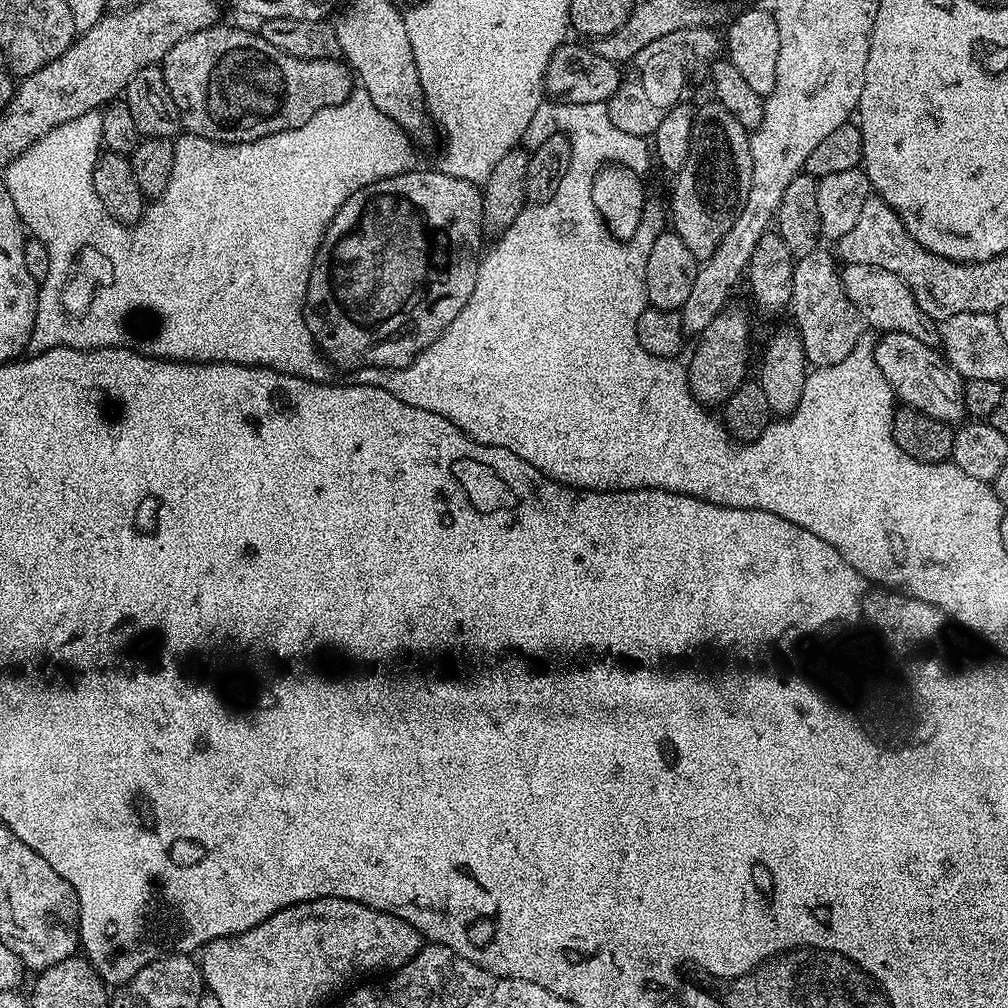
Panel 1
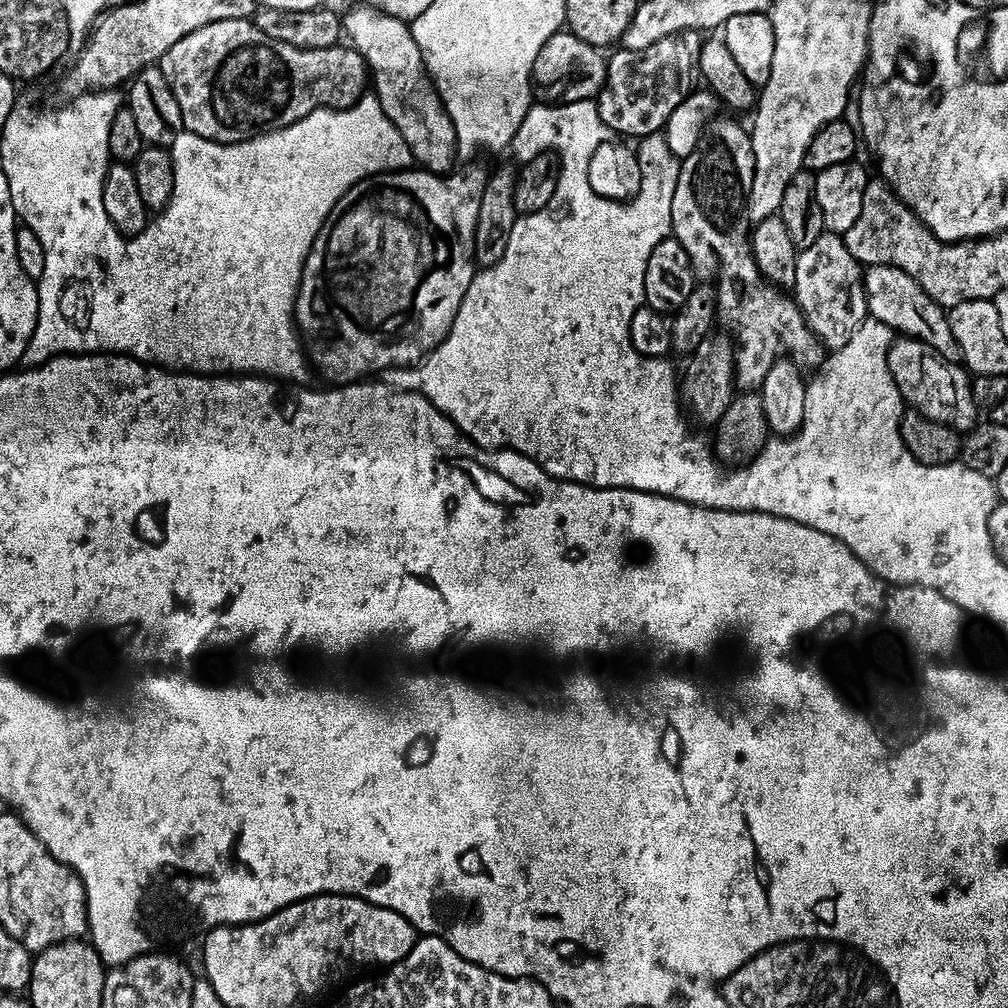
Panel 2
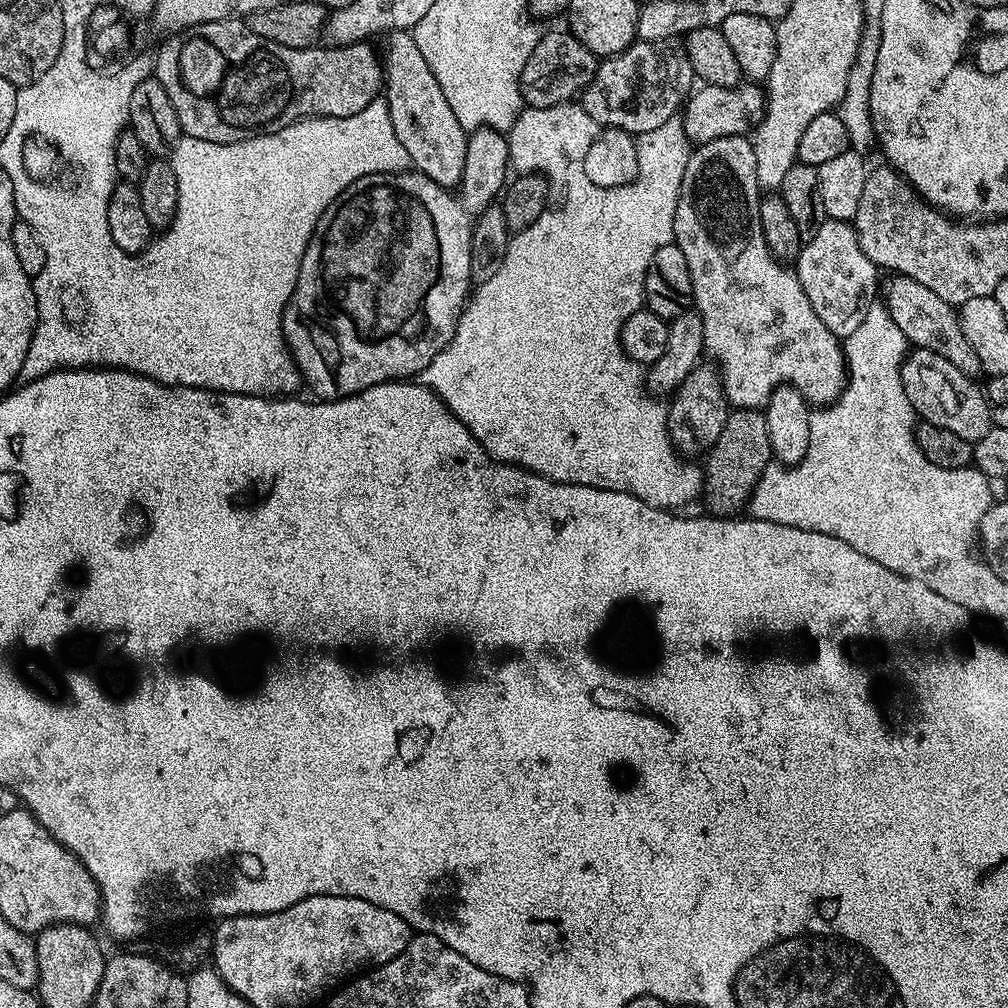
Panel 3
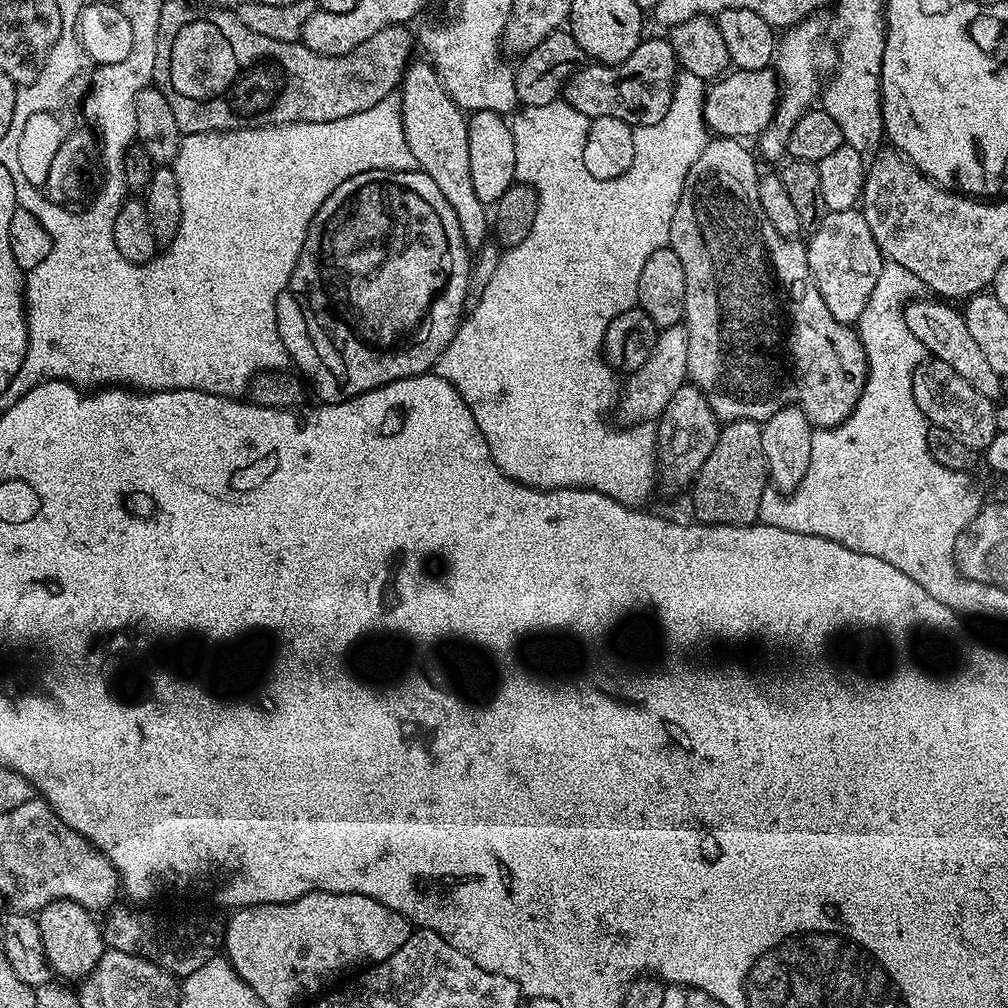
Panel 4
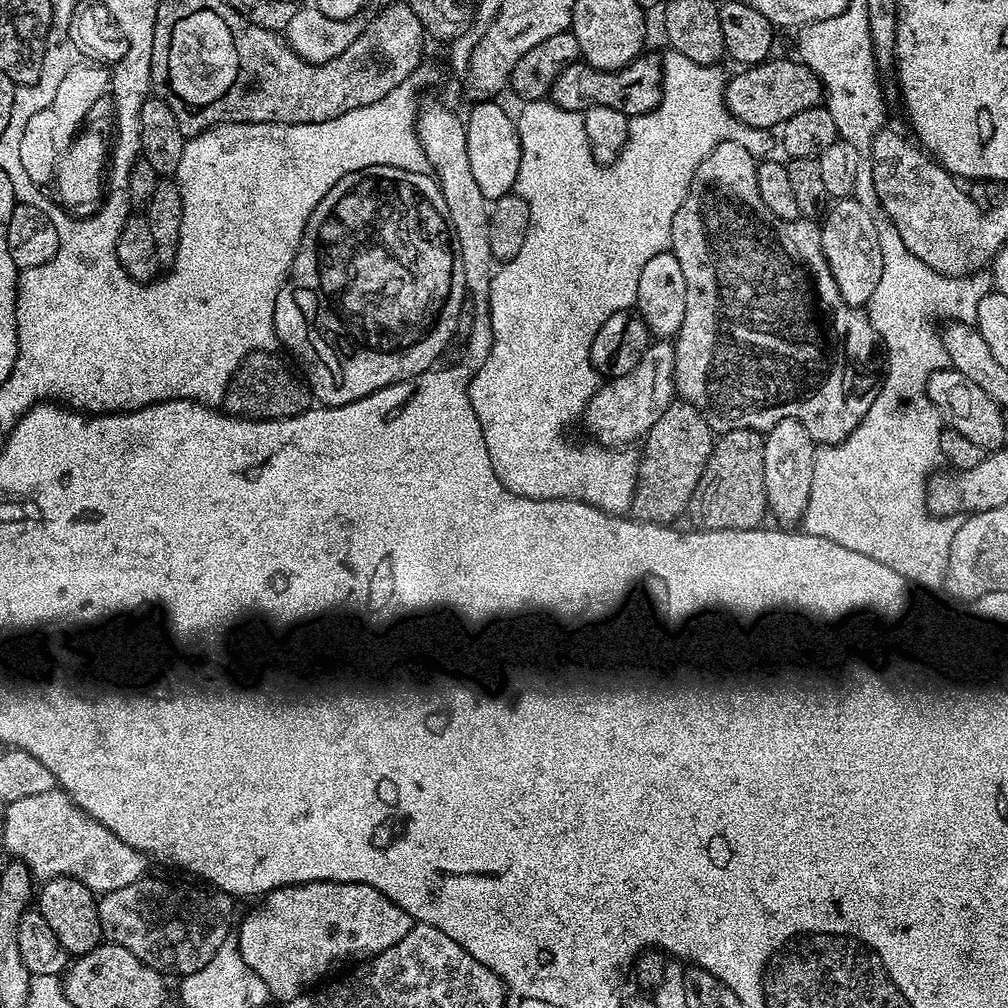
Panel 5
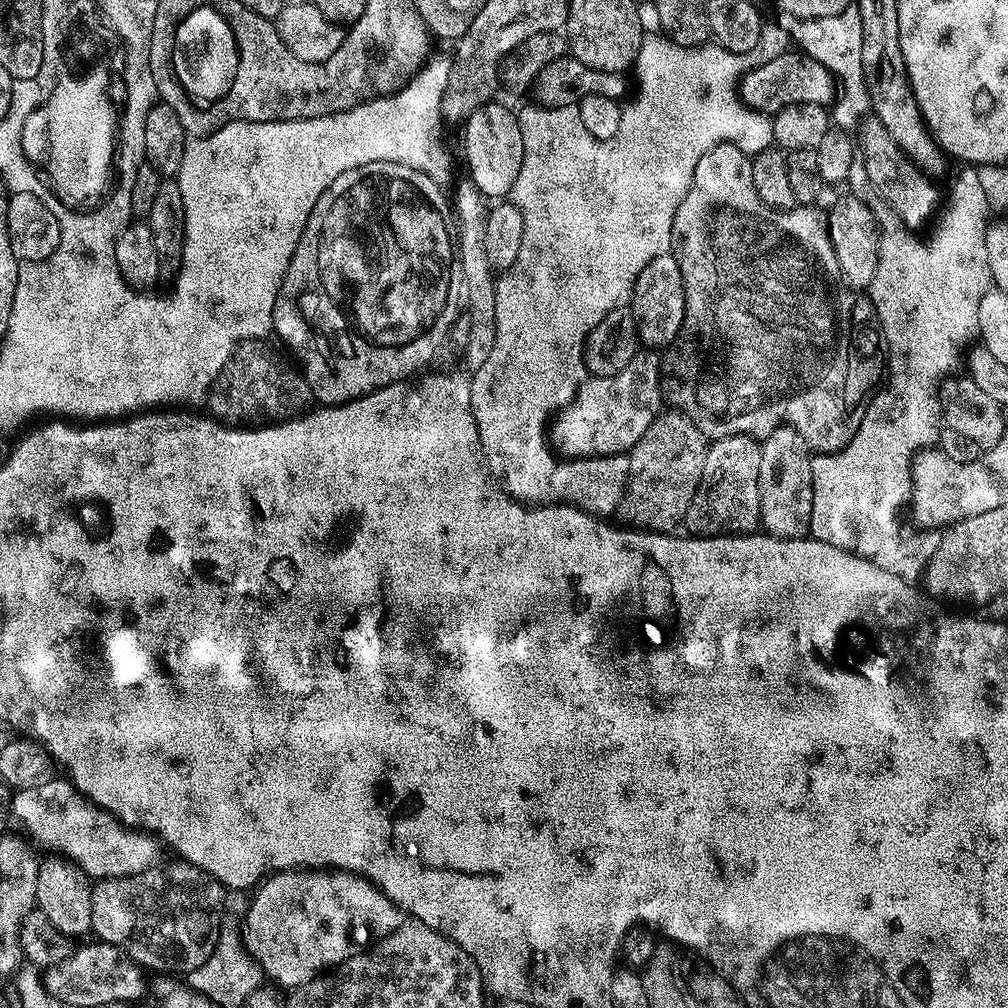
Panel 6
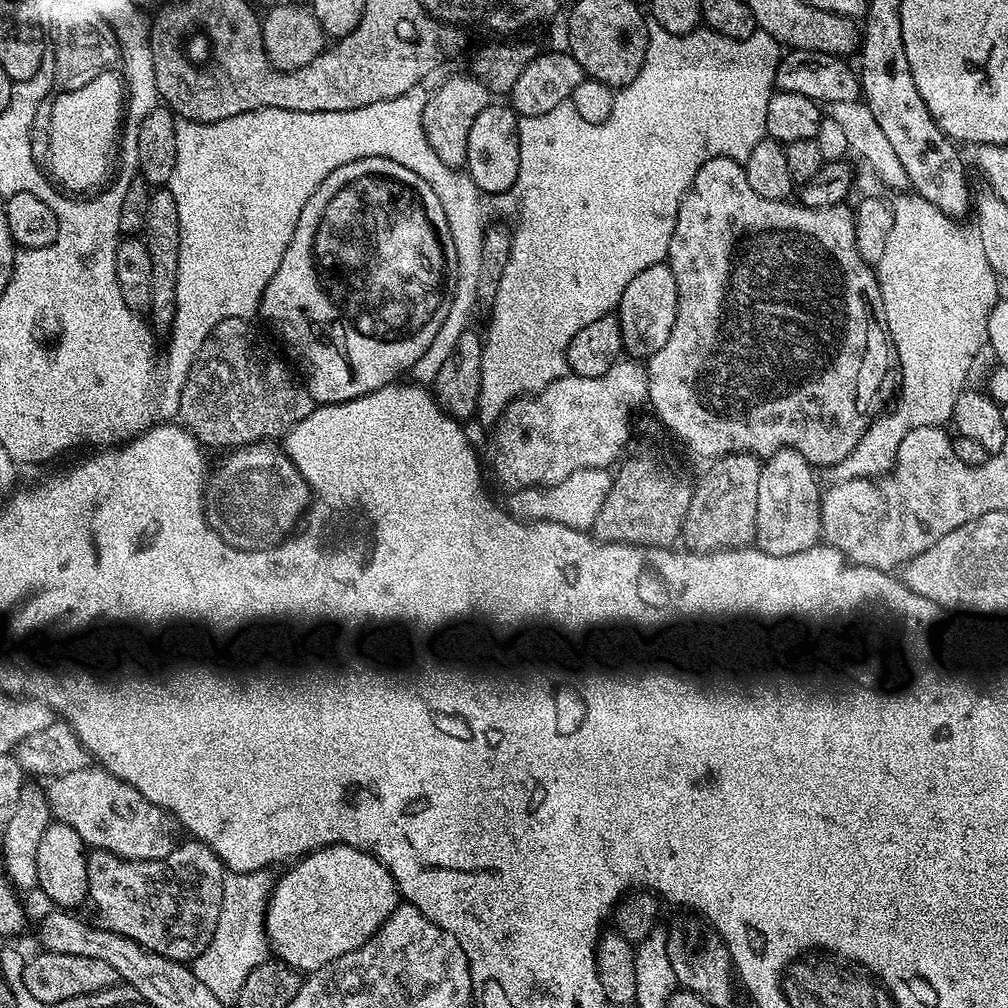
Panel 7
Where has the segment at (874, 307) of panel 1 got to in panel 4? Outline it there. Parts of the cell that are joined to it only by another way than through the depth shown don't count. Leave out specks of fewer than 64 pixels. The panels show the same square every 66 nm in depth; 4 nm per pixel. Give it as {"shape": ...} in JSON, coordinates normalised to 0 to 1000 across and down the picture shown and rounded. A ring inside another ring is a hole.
{"shape":[[[923,296],[927,298],[910,297],[902,301],[899,306],[901,321],[905,324],[905,330],[912,335],[917,344],[918,350],[922,354],[938,359],[942,367],[950,367],[970,391],[978,391],[985,399],[993,396],[992,392],[992,373],[982,363],[982,359],[966,339],[966,334],[962,331],[962,323],[958,323],[956,311],[951,305],[943,306],[943,301],[938,300],[933,296]]]}

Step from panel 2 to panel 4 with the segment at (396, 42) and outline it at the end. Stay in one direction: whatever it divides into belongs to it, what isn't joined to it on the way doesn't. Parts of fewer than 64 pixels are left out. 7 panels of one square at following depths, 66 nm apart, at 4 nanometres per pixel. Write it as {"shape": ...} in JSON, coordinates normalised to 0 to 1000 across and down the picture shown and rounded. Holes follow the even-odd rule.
{"shape":[[[406,63],[395,88],[397,120],[403,145],[407,145],[407,153],[411,153],[412,166],[422,171],[431,185],[438,188],[438,196],[446,200],[446,208],[450,208],[450,216],[454,216],[454,224],[458,228],[460,243],[466,248],[475,248],[486,238],[486,210],[474,196],[466,177],[465,116],[448,100],[447,93],[440,88],[428,63],[420,63]]]}

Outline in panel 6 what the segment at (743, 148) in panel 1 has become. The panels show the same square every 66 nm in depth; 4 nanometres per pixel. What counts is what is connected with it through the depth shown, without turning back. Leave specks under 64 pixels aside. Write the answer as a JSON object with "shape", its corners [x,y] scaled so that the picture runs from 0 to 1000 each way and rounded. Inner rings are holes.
{"shape":[[[727,143],[708,145],[708,149],[696,153],[692,166],[688,168],[685,188],[681,188],[681,196],[677,196],[677,204],[673,204],[673,212],[669,212],[667,225],[666,253],[671,255],[673,268],[677,268],[677,280],[681,288],[681,312],[675,333],[666,350],[668,351],[667,373],[671,377],[658,378],[657,393],[662,400],[663,397],[667,400],[664,402],[668,406],[683,413],[685,419],[703,438],[716,437],[725,433],[759,435],[770,425],[781,423],[793,431],[807,449],[826,450],[836,447],[844,438],[862,401],[865,400],[867,386],[875,377],[875,362],[879,357],[879,337],[871,324],[868,314],[869,305],[863,300],[850,304],[849,325],[845,325],[844,292],[846,291],[839,285],[833,273],[829,248],[825,243],[824,235],[821,234],[821,215],[817,210],[813,211],[812,207],[813,205],[810,204],[791,204],[785,207],[786,222],[782,222],[783,215],[779,211],[760,204],[760,200],[752,196],[752,188],[748,188],[748,169],[743,152],[732,149],[732,145]]]}

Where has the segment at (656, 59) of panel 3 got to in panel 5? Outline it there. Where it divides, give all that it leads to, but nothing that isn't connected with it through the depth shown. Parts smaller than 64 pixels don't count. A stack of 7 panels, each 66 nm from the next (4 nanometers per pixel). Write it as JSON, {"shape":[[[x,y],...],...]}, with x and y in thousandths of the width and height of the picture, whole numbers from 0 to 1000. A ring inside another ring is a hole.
{"shape":[[[636,54],[620,67],[602,71],[586,67],[584,63],[572,62],[562,64],[548,78],[546,99],[563,111],[578,112],[588,103],[612,107],[621,116],[636,115],[651,107],[655,99],[655,68],[652,57]]]}

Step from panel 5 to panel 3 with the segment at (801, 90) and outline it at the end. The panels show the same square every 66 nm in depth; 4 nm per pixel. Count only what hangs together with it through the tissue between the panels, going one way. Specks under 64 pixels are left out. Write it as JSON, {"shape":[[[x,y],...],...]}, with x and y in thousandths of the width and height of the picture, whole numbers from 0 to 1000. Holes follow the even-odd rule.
{"shape":[[[735,81],[729,87],[698,83],[691,86],[678,104],[679,133],[688,144],[693,145],[708,137],[745,132],[758,116],[759,102],[759,88],[750,81]]]}

